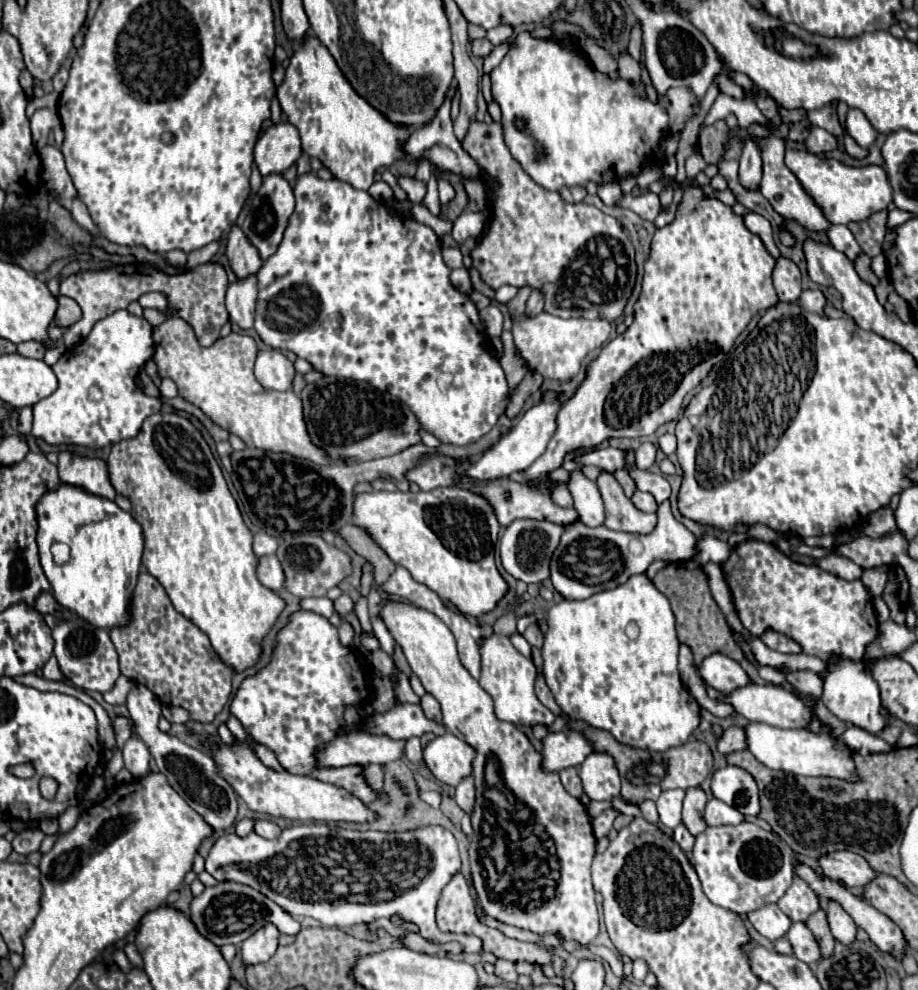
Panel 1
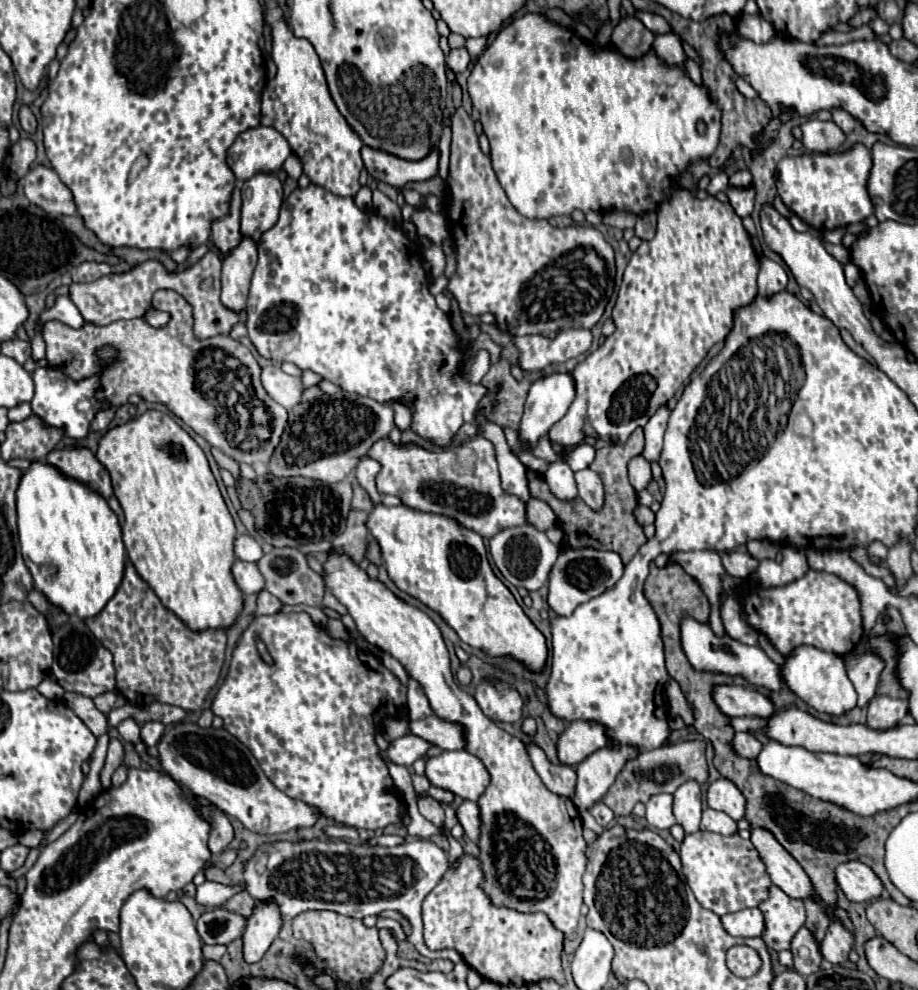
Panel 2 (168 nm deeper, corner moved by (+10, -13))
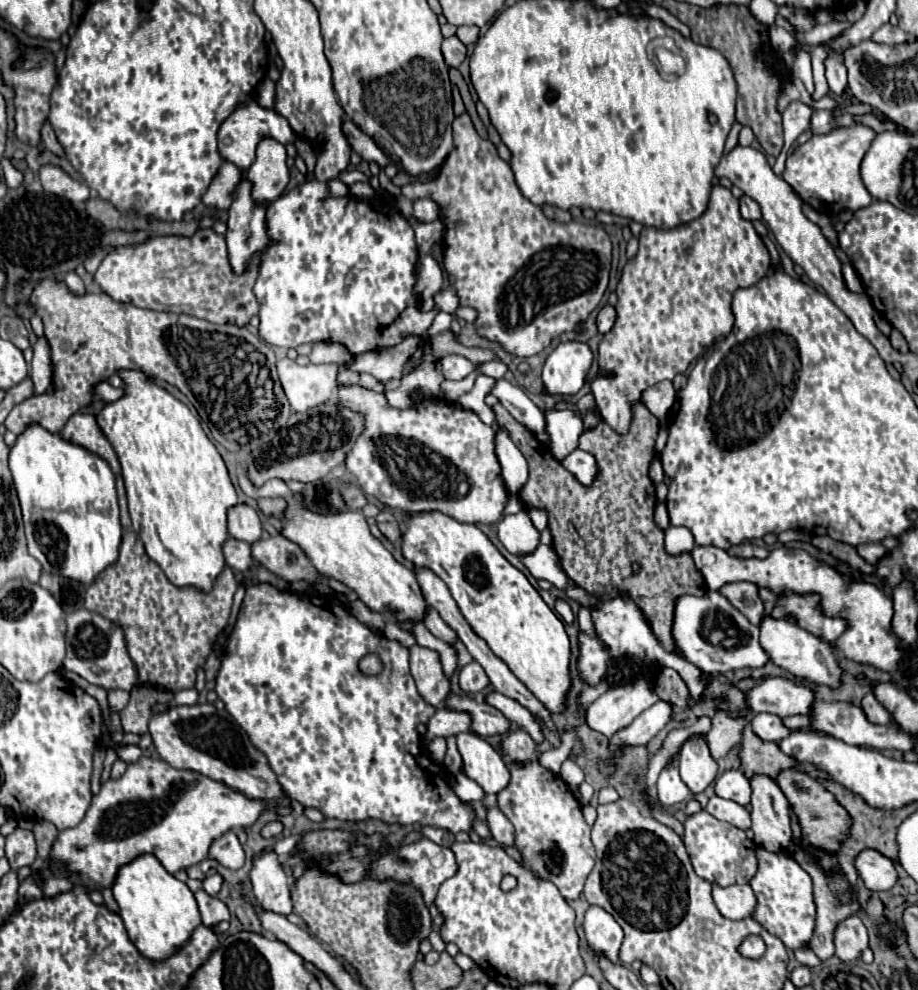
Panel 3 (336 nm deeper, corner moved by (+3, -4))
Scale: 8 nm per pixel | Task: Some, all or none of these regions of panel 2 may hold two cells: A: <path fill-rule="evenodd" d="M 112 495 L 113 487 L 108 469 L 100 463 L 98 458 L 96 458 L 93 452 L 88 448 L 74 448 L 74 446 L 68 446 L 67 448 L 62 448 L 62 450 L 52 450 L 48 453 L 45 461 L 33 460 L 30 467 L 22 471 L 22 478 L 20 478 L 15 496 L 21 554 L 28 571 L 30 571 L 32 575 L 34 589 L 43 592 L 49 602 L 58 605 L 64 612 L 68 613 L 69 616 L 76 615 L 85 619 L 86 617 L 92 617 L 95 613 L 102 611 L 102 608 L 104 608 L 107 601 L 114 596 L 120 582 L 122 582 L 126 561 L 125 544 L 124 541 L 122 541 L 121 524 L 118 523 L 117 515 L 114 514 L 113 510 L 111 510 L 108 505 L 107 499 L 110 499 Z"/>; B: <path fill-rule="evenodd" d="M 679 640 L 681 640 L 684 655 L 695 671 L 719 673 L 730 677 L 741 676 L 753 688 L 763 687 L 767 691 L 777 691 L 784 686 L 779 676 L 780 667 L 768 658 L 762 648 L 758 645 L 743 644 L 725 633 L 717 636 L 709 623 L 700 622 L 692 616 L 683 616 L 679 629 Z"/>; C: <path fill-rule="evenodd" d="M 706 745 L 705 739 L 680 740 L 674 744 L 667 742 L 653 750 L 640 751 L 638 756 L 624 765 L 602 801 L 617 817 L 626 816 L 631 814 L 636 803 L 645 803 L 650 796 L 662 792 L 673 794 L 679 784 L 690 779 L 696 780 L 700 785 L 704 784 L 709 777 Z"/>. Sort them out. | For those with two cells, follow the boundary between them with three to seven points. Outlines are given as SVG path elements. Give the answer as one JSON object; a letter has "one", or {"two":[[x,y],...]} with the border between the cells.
{"A":{"two":[[45,461],[55,465],[66,475],[79,481],[84,481],[106,499]]},"B":"one","C":"one"}

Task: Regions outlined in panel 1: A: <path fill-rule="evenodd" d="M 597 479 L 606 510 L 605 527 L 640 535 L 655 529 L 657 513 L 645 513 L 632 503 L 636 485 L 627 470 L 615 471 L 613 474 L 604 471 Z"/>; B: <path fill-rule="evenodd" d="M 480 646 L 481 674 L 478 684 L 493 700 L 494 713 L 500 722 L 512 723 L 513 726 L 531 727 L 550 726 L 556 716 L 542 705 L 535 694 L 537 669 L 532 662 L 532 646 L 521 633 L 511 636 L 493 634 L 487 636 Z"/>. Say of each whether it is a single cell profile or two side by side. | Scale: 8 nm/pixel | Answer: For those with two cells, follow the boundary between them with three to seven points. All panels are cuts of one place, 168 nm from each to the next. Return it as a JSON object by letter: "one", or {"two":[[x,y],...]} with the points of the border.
{"A":{"two":[[613,473],[623,492],[630,498]]},"B":{"two":[[509,636],[510,641],[525,656],[530,658]]}}

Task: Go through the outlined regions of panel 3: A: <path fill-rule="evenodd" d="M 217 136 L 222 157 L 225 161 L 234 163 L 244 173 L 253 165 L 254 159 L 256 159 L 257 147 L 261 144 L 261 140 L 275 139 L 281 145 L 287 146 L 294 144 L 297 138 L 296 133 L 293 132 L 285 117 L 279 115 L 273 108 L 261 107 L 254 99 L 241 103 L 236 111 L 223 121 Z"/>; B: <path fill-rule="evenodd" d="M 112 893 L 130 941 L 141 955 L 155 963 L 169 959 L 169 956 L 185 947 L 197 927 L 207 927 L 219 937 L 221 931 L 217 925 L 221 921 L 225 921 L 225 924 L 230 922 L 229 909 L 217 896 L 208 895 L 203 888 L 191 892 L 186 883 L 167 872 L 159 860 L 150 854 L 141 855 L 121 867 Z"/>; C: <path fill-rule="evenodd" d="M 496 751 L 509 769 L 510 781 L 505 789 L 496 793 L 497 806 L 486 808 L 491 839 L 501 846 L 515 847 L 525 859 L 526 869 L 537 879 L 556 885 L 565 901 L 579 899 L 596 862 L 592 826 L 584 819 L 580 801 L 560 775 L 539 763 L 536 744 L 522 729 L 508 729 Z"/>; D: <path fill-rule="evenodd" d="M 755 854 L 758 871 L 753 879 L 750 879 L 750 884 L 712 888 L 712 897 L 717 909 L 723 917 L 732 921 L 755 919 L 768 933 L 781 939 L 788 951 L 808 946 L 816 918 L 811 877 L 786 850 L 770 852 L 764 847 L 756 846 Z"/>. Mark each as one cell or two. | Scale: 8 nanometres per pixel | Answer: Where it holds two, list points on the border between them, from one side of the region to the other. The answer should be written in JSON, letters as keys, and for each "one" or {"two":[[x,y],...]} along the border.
{"A":"one","B":{"two":[[194,892],[193,895],[198,906],[202,925]]},"C":{"two":[[498,805],[498,808],[512,824],[513,845]]},"D":{"two":[[750,884],[749,886],[756,897],[756,907],[752,917]]}}

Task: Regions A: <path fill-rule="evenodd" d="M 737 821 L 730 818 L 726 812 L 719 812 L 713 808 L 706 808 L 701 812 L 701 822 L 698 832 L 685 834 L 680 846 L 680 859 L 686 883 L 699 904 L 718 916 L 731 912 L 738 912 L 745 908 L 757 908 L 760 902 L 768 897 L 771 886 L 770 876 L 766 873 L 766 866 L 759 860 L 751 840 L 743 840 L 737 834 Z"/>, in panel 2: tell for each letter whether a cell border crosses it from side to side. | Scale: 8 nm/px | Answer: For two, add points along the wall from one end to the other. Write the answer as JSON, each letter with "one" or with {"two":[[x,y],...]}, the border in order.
{"A":{"two":[[698,829],[709,830],[723,835],[736,834]]}}

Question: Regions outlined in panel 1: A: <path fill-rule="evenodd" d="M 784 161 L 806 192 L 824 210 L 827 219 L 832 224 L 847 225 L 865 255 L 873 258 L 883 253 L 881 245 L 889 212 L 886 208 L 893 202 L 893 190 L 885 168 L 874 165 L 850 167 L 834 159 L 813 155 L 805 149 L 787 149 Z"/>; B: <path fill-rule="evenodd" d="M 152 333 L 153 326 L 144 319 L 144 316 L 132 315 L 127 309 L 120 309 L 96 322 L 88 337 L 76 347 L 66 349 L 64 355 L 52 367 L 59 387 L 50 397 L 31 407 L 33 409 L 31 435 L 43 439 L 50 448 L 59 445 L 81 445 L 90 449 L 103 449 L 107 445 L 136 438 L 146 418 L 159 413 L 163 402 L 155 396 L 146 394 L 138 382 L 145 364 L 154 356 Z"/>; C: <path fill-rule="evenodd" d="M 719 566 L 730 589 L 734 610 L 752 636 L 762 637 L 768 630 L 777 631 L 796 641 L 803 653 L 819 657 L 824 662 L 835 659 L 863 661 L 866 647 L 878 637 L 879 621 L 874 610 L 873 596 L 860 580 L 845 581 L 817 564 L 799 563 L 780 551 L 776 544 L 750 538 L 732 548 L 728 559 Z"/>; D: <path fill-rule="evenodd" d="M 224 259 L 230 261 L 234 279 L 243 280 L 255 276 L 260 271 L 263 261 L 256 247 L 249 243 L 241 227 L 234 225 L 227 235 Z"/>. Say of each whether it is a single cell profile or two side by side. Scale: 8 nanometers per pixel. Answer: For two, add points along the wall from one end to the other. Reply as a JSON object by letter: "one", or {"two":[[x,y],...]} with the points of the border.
{"A":{"two":[[885,209],[878,210],[863,221],[852,221],[847,225]]},"B":"one","C":"one","D":"one"}

